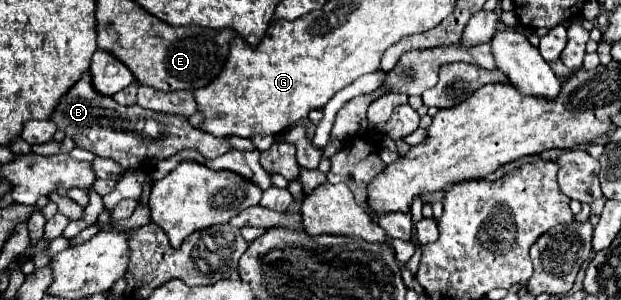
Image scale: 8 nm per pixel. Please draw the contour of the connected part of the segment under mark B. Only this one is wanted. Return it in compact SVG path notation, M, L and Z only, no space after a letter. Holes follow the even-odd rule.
M88 72L58 100L58 106L54 108L50 120L58 130L72 138L78 148L84 148L100 158L116 160L124 170L154 168L156 162L162 162L184 148L194 148L206 158L218 158L230 150L228 142L216 136L208 136L208 132L200 132L200 128L192 126L186 116L172 116L164 112L160 114L144 110L138 104L122 106L116 104L116 100L110 96L100 96L100 92L92 88L92 78L88 76ZM148 122L156 124L158 130L154 134L146 132Z

